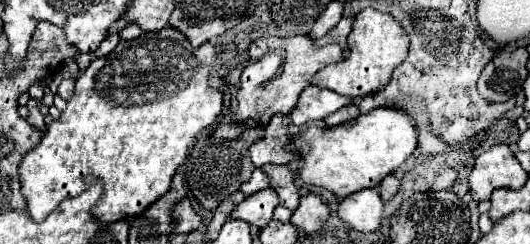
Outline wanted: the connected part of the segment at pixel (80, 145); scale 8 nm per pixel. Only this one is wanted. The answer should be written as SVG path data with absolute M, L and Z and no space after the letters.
M169 26L157 30L157 34L141 34L135 40L119 42L111 54L95 58L75 82L75 96L67 102L59 120L49 124L47 136L43 136L39 146L25 154L19 164L21 194L27 200L29 216L35 222L41 222L61 200L79 196L85 190L85 176L103 182L103 194L97 206L93 206L93 216L105 224L135 218L147 210L149 204L157 202L169 190L171 178L185 162L195 136L211 126L221 114L223 96L209 86L213 60L213 44L205 42L193 50L189 40Z

